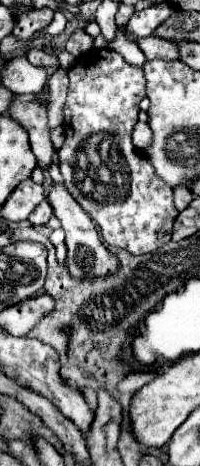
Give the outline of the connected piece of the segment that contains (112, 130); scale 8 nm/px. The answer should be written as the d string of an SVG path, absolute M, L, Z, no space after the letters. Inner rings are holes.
M90 49L76 59L74 67L66 69L70 77L68 99L64 105L64 145L58 149L60 171L70 195L82 205L82 209L98 223L100 233L108 245L126 249L132 255L152 253L170 241L172 223L178 215L172 203L172 189L154 175L146 155L132 145L130 133L138 121L138 103L146 95L146 79L142 69L132 67L114 49Z

